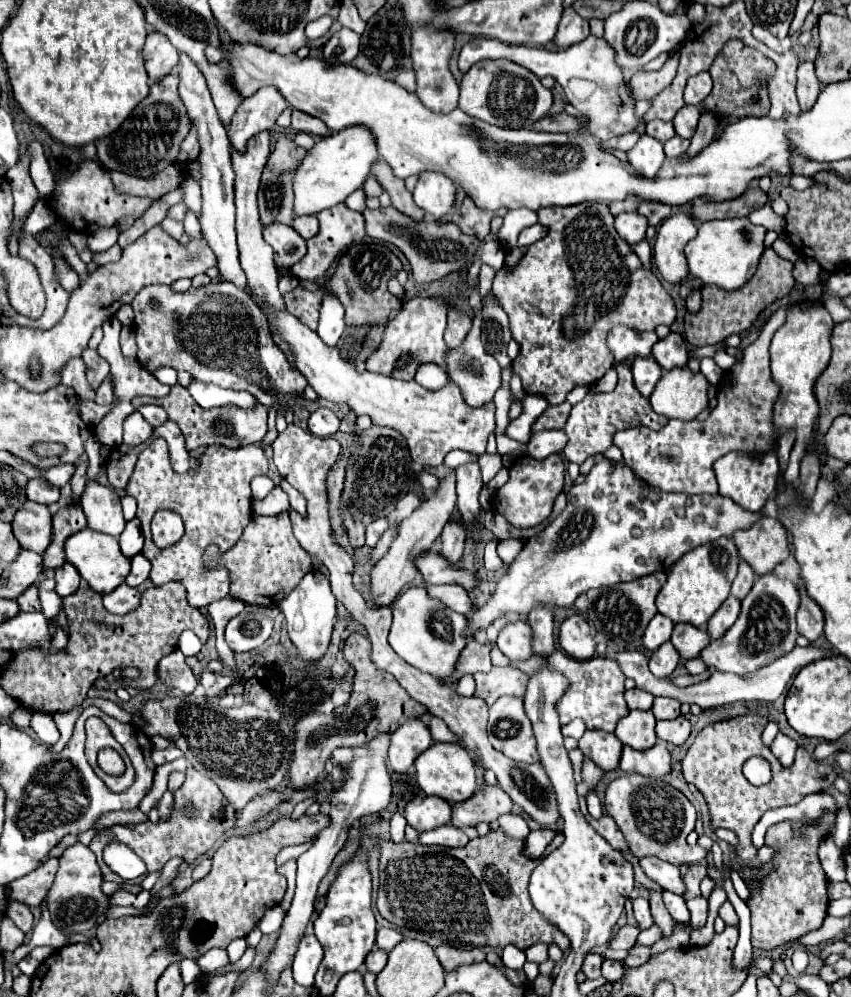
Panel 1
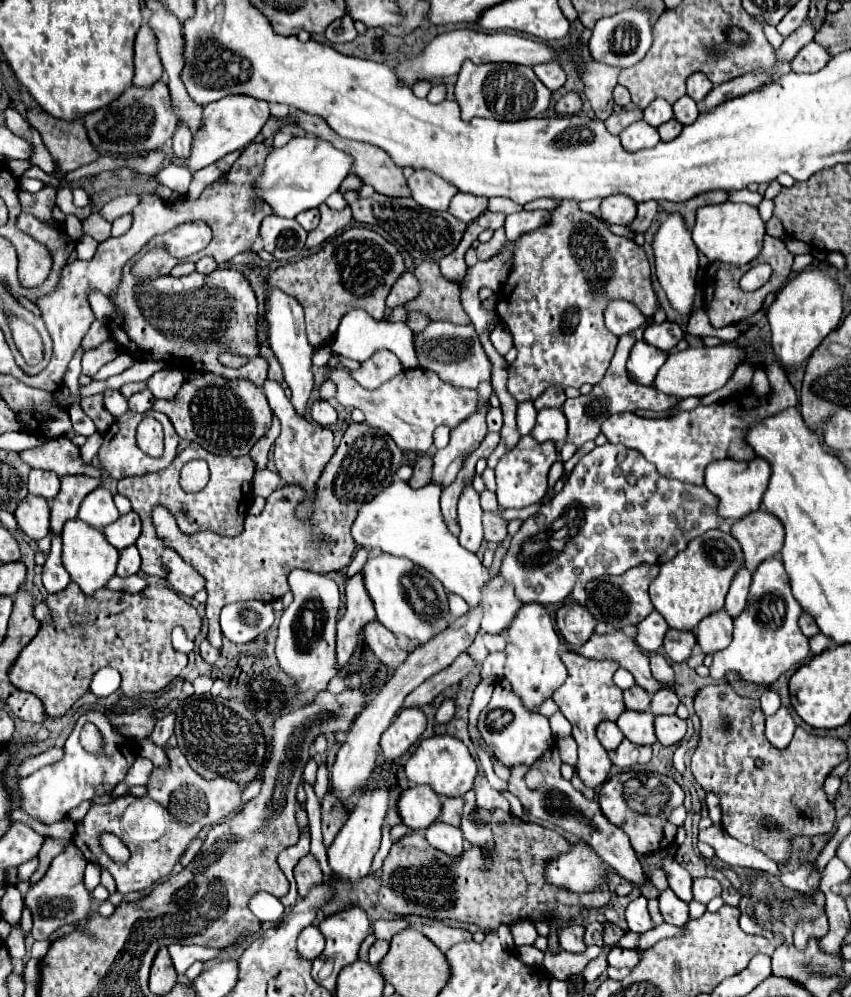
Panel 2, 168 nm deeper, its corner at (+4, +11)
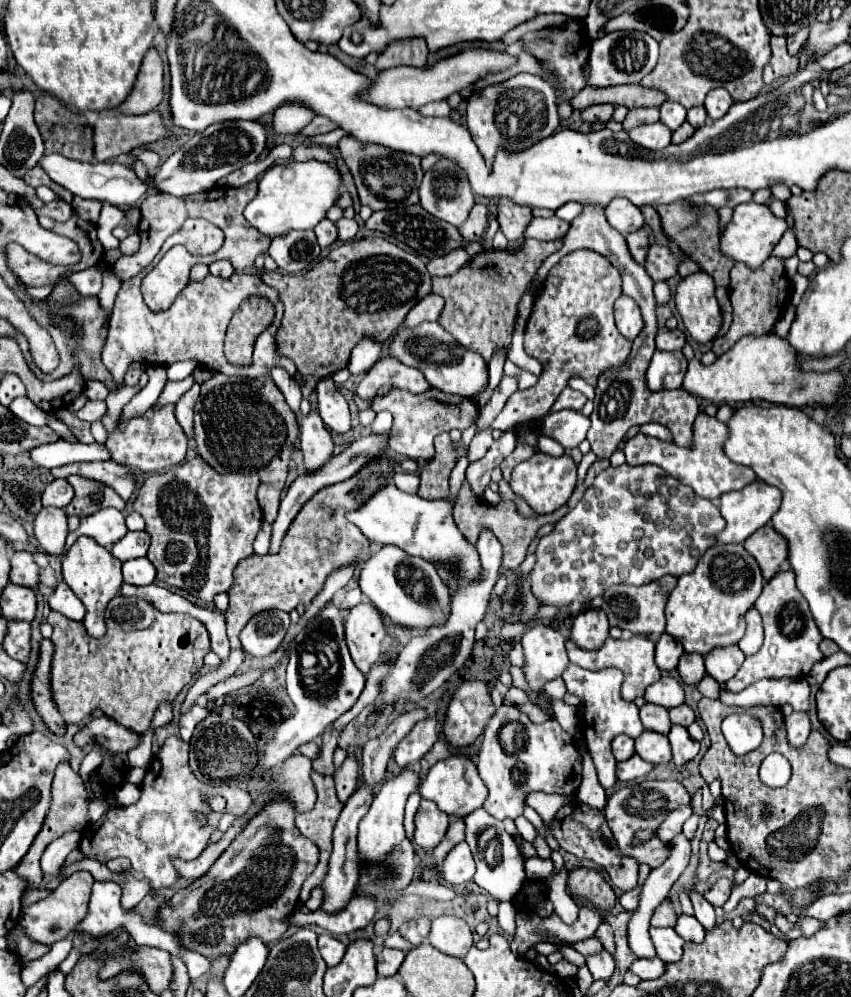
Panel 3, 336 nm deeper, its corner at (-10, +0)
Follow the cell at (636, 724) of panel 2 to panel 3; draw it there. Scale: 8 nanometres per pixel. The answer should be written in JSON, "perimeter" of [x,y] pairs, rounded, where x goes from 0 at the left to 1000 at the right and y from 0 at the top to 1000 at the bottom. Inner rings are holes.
{"perimeter":[[[758,732],[749,742],[746,742],[746,754],[765,766],[784,766],[788,762],[788,748],[784,738],[770,736],[765,732]]]}

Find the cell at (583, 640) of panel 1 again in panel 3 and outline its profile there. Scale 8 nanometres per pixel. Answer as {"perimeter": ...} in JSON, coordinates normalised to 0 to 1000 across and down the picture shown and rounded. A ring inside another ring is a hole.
{"perimeter":[[[690,610],[676,620],[671,642],[678,648],[687,652],[702,652],[704,648],[709,648],[713,638],[716,638],[716,624],[709,612]]]}

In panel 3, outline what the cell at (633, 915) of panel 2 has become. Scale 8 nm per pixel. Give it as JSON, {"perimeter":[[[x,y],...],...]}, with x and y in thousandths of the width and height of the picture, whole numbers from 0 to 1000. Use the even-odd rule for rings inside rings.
{"perimeter":[[[765,931],[765,943],[779,965],[796,965],[803,959],[805,943],[791,931]]]}

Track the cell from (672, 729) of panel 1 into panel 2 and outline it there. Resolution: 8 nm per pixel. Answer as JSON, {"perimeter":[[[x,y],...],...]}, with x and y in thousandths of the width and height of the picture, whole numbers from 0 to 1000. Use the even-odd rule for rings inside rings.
{"perimeter":[[[774,717],[770,719],[770,735],[779,747],[793,747],[803,743],[807,725],[796,717]]]}

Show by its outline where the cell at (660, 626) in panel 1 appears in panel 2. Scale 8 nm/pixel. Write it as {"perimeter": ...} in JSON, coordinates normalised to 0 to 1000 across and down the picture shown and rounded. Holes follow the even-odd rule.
{"perimeter":[[[767,613],[767,615],[763,615],[763,619],[758,619],[758,623],[753,623],[749,627],[751,635],[749,635],[746,643],[756,653],[770,655],[777,651],[784,631],[786,631],[786,627],[781,627],[781,621],[777,619],[777,615]]]}

